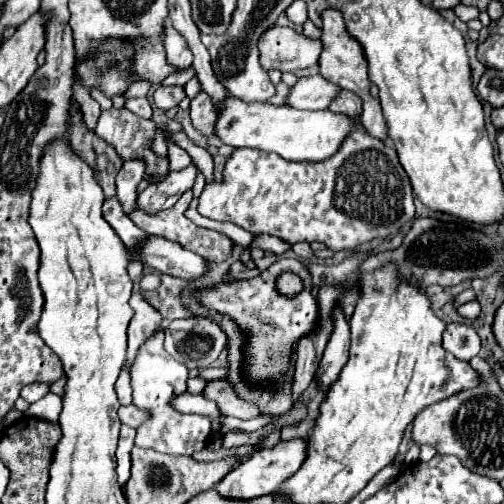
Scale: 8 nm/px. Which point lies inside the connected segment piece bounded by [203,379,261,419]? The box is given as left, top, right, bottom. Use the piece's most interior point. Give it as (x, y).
(223, 392)

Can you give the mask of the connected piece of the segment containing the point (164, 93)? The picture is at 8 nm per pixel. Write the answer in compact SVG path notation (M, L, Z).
M161 85L161 87L153 93L155 105L157 105L159 109L163 109L163 111L175 107L183 97L185 97L183 87L165 87L165 85Z

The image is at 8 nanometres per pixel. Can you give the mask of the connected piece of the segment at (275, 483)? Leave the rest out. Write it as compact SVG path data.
M297 437L297 439L291 439L291 441L279 441L271 449L257 451L245 463L241 463L233 471L229 471L215 485L215 489L221 491L221 495L229 495L229 497L235 497L235 499L251 499L251 497L273 493L273 491L277 491L301 467L301 463L307 457L307 443L309 443L307 439Z

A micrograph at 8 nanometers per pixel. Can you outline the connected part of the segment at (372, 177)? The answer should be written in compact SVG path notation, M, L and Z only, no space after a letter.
M365 129L353 131L349 139L341 145L337 155L319 163L295 163L285 161L275 153L265 153L257 149L235 149L231 159L223 171L223 183L205 185L197 211L203 217L217 221L231 221L251 233L269 233L275 235L289 245L297 241L321 241L331 251L353 249L361 243L369 243L373 239L383 239L399 233L407 221L415 217L415 203L409 177L401 167L397 153L389 143L383 143L371 137Z

